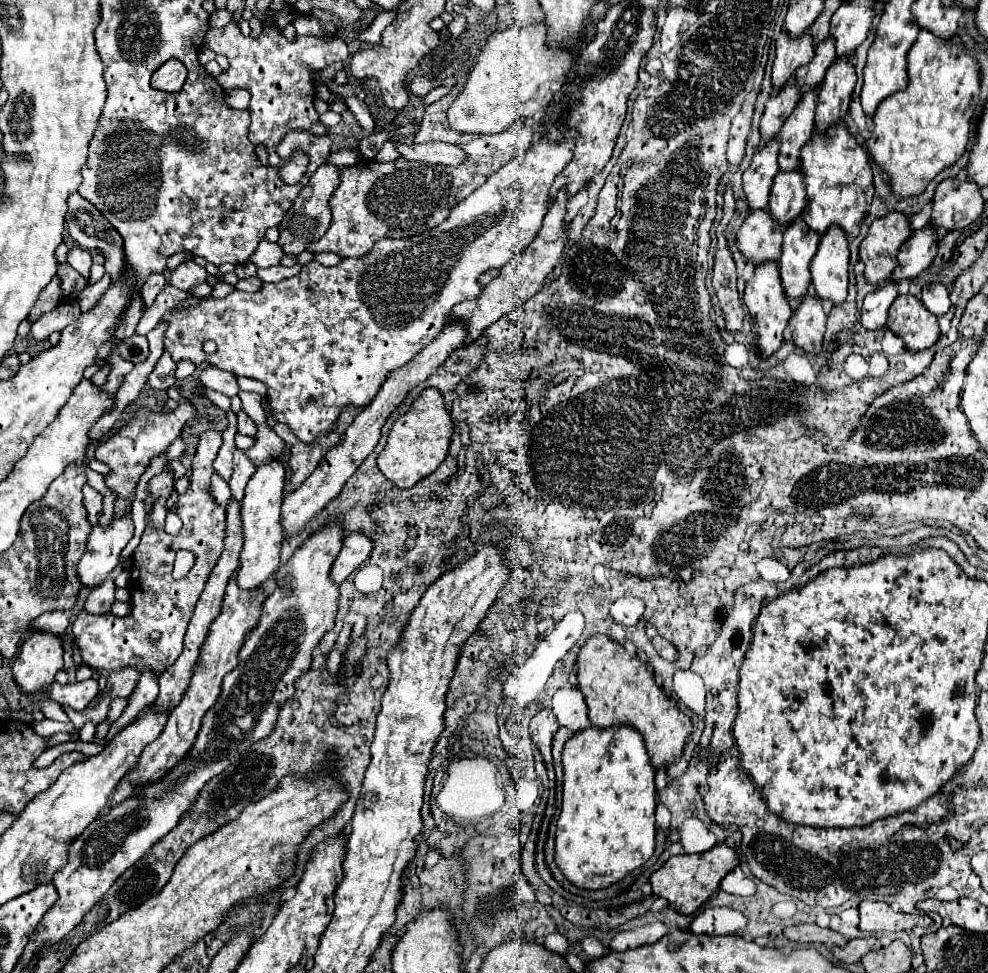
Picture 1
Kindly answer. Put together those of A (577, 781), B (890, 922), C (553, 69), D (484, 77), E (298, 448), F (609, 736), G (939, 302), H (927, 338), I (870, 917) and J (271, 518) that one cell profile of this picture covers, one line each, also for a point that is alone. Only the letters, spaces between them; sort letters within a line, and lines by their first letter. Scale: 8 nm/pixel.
A F
B I
C D
E
G
H
J

